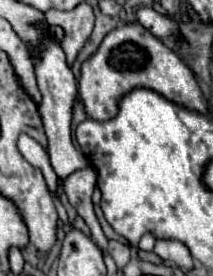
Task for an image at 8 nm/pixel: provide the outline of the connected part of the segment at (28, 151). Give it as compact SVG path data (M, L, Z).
M22 135L22 137L18 139L18 149L20 149L20 153L24 155L24 159L26 159L30 165L38 167L38 169L44 173L44 179L46 179L46 185L50 187L50 191L56 191L56 187L58 187L58 177L56 177L56 173L54 173L54 169L52 169L52 165L50 165L48 151L46 151L38 141L34 141L34 139L28 137L28 135Z

